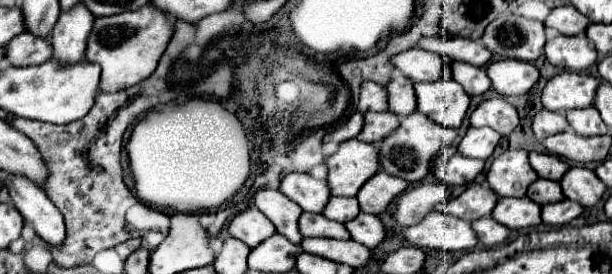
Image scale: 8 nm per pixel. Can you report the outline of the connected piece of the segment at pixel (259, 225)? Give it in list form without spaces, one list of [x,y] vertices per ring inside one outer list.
[[[252,207],[252,209],[236,215],[232,219],[228,231],[232,237],[244,241],[250,249],[254,249],[262,241],[272,237],[276,233],[276,227],[270,223],[270,219],[266,215],[262,215],[256,207]]]

